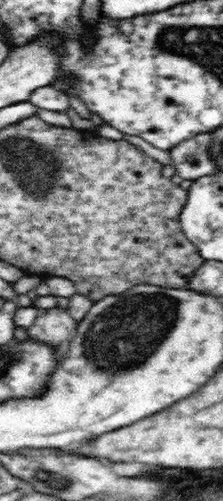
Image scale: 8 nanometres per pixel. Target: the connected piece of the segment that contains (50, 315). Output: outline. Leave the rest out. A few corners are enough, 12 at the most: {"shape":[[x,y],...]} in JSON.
{"shape":[[63,308],[38,309],[27,333],[61,349],[78,321]]}

